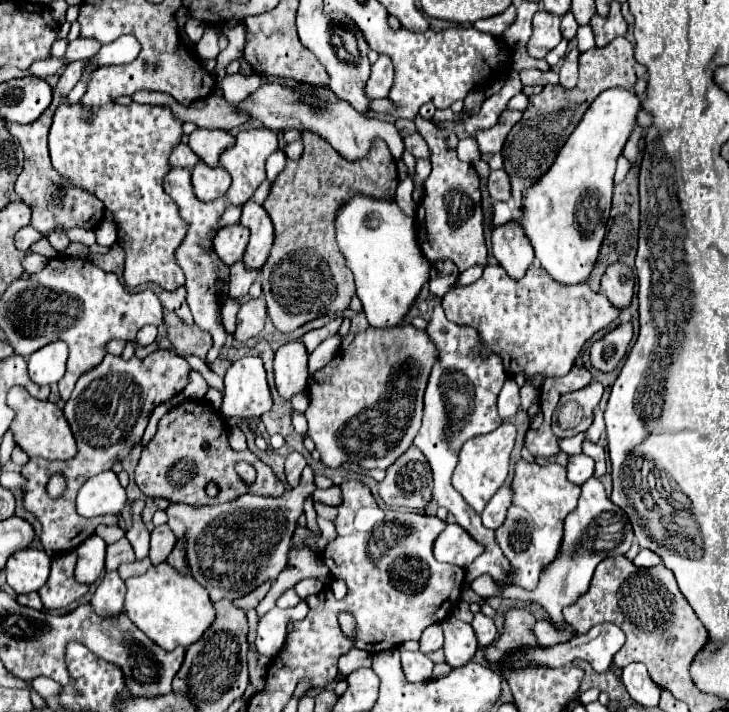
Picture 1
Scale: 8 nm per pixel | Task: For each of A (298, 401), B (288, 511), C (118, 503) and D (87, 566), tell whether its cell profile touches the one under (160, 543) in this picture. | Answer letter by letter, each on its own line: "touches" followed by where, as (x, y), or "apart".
A: apart
B: touches (172, 531)
C: apart
D: apart

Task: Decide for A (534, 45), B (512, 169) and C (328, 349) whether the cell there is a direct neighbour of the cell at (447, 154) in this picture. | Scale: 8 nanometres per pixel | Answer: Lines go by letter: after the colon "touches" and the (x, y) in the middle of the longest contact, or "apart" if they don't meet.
A: apart
B: apart
C: apart

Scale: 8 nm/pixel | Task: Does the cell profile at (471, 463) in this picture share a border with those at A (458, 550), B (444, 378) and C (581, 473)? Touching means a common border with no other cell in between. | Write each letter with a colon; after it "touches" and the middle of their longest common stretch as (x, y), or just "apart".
A: apart
B: touches (456, 466)
C: apart

